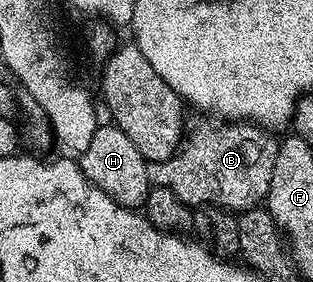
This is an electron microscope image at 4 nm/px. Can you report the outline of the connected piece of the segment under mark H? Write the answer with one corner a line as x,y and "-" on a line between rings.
103,123
96,134
92,134
92,143
88,150
80,153
80,167
88,182
104,190
104,194
108,194
108,198
112,198
120,206
138,210
145,205
152,187
148,162
140,154
140,150
132,146
132,138
128,138
124,130
114,127
113,123

